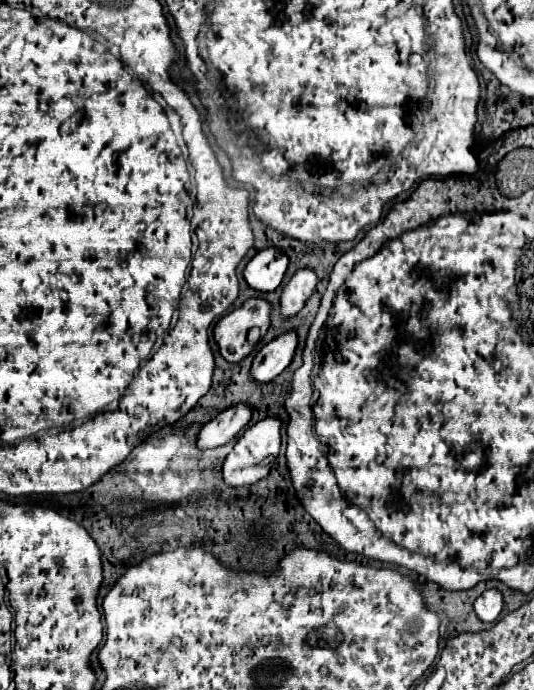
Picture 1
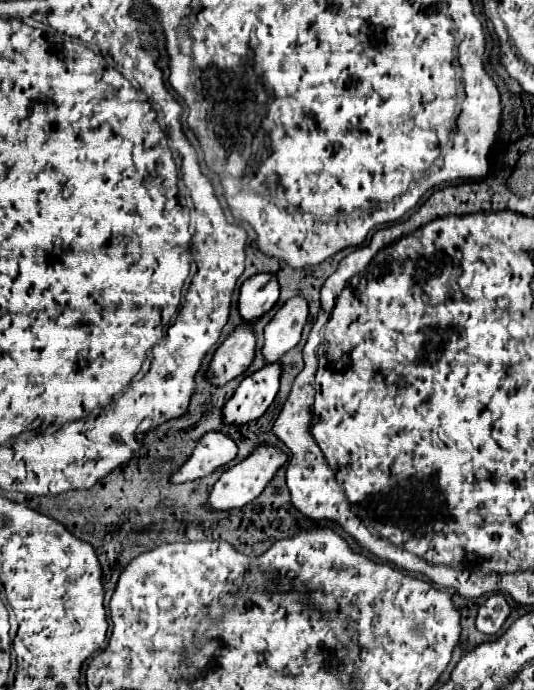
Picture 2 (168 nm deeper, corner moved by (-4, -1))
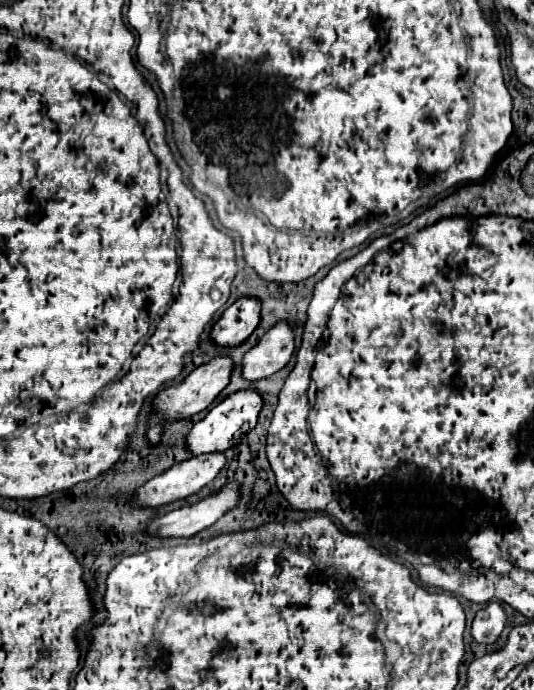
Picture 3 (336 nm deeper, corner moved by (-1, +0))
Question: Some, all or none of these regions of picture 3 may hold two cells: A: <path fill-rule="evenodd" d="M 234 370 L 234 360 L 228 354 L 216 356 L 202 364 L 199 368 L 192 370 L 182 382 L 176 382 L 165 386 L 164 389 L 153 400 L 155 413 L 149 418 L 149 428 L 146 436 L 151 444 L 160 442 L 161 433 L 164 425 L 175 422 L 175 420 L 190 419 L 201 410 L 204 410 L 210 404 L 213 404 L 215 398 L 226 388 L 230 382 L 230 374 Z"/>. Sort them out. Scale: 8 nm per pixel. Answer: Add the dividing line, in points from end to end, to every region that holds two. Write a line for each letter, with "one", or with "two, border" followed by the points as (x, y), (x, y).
A: one

